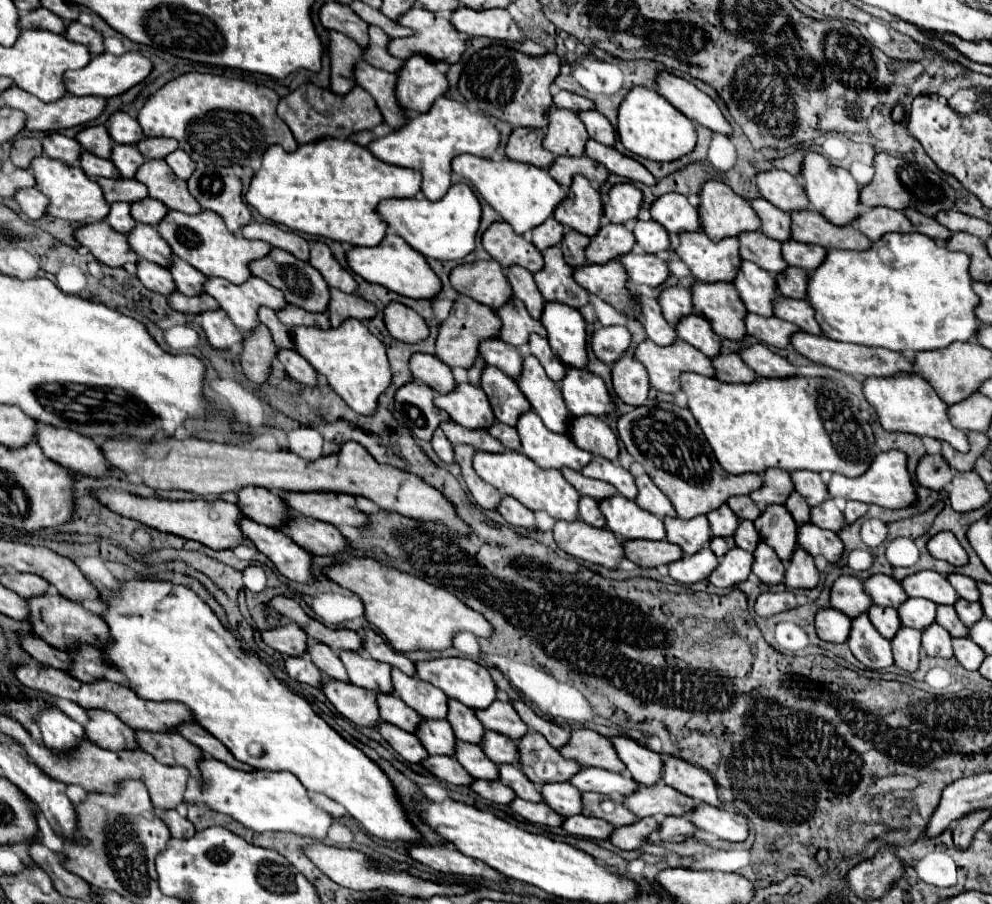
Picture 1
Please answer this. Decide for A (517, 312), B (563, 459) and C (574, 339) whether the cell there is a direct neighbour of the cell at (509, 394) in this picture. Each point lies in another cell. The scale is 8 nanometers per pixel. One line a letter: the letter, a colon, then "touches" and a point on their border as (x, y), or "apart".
A: apart
B: touches (520, 417)
C: apart

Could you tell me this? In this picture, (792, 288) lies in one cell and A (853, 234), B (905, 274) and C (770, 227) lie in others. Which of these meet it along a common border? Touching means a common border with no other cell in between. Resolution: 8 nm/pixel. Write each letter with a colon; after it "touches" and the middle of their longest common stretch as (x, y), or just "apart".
A: apart
B: touches (806, 286)
C: apart

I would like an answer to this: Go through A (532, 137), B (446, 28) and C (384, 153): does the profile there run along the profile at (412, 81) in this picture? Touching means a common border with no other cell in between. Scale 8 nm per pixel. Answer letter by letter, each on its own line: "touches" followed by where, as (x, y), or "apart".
A: apart
B: touches (421, 55)
C: touches (432, 105)

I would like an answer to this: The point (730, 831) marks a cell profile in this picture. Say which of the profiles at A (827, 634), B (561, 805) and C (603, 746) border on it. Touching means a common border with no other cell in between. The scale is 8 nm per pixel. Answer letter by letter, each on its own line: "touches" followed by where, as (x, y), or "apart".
A: apart
B: apart
C: apart

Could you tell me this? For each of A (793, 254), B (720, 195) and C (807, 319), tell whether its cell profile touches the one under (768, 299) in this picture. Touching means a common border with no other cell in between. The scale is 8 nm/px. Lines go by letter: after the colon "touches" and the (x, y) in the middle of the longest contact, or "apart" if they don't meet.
A: apart
B: apart
C: touches (773, 305)

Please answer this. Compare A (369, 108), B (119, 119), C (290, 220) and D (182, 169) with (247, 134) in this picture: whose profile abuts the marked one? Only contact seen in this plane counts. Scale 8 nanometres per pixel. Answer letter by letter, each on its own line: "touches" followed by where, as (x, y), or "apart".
A: touches (285, 123)
B: touches (141, 127)
C: touches (270, 146)
D: touches (188, 154)

